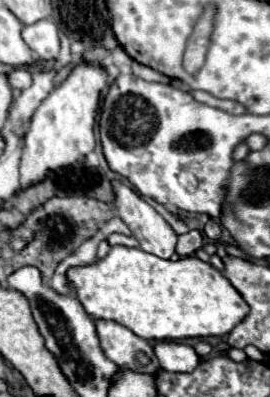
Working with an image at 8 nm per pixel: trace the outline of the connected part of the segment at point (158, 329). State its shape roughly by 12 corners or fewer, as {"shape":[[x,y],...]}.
{"shape":[[111,247],[69,269],[89,317],[147,341],[223,337],[249,311],[197,257]]}

